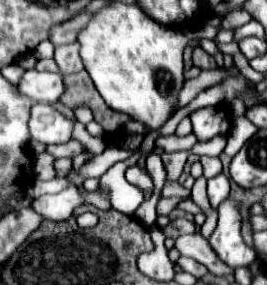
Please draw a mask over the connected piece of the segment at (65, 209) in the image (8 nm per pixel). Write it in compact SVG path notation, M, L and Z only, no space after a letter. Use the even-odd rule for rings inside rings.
M70 185L70 187L66 187L64 191L56 193L56 195L42 195L42 197L38 197L32 203L32 207L36 211L42 211L42 215L46 219L64 221L64 219L68 219L72 215L72 211L76 207L86 205L86 203L88 203L88 199L84 197L84 193L78 187Z

